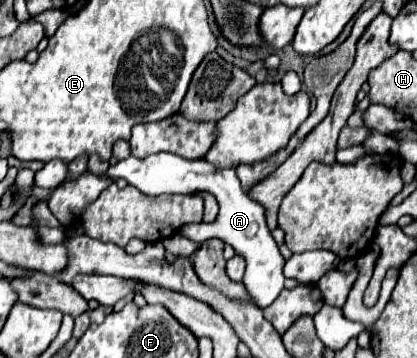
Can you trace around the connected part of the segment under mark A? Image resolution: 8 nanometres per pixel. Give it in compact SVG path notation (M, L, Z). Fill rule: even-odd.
M163 151L163 153L149 155L145 159L127 157L115 165L111 165L107 169L107 175L111 179L123 177L129 185L141 189L147 195L192 194L196 191L213 193L219 201L219 215L213 221L213 225L183 225L179 233L195 243L203 243L209 237L219 237L221 241L229 243L235 249L235 253L241 253L247 261L243 283L251 295L251 301L257 307L265 309L279 297L279 293L283 291L283 281L285 281L285 275L283 275L285 259L265 223L265 207L261 203L253 201L241 189L235 169L217 169L211 163L207 163L205 159L193 161L193 159L185 159L175 153Z

